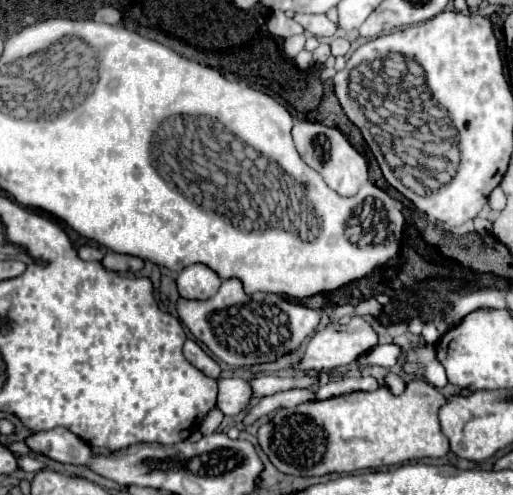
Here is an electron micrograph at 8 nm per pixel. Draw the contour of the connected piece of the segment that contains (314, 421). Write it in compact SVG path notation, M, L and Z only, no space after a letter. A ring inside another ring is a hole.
M412 379L400 395L392 395L386 385L380 385L372 393L352 393L328 401L308 401L292 409L278 409L266 423L260 425L258 443L276 465L276 469L296 477L314 477L328 473L342 475L360 469L378 469L386 465L406 463L422 457L444 457L450 449L438 421L438 409L444 403L444 395L440 395L434 385L422 379Z

